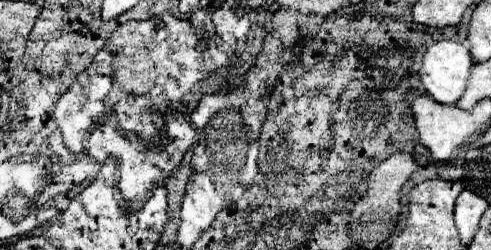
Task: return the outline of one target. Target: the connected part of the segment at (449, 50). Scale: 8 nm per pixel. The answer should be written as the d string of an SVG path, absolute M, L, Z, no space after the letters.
M436 41L426 49L420 79L430 97L438 103L454 105L468 83L472 65L472 55L464 43Z

